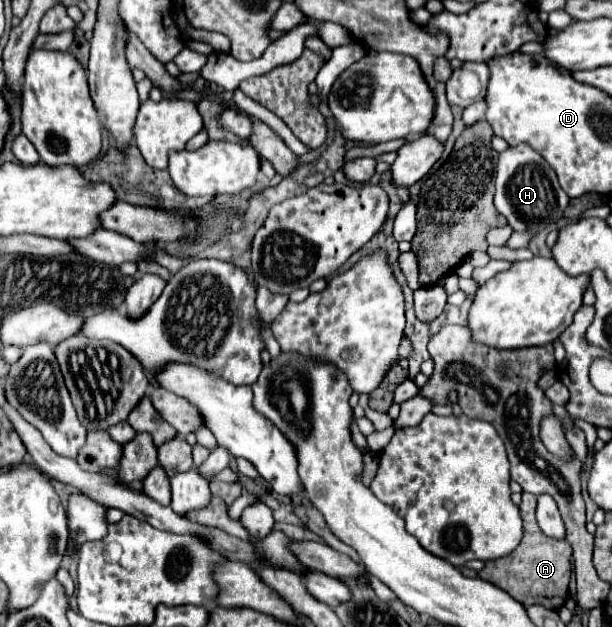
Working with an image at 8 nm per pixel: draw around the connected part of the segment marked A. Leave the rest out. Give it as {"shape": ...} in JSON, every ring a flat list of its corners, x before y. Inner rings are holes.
{"shape":[[523,493,523,503,519,509,521,509,525,533,519,547,507,557,485,561,485,567,479,571,479,577,507,591,513,599,517,599,525,607,531,603,541,603,547,609,559,609,569,595,573,549,571,545,567,545,567,541,557,541,543,535,535,519,535,507,537,507,537,497,531,493]]}

